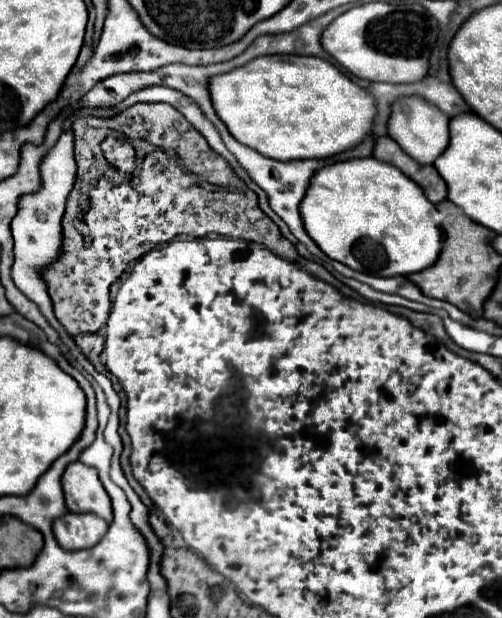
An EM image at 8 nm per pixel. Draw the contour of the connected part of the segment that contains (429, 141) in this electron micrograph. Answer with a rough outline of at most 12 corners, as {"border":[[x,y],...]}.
{"border":[[420,97],[392,103],[388,135],[418,163],[448,147],[448,117]]}

